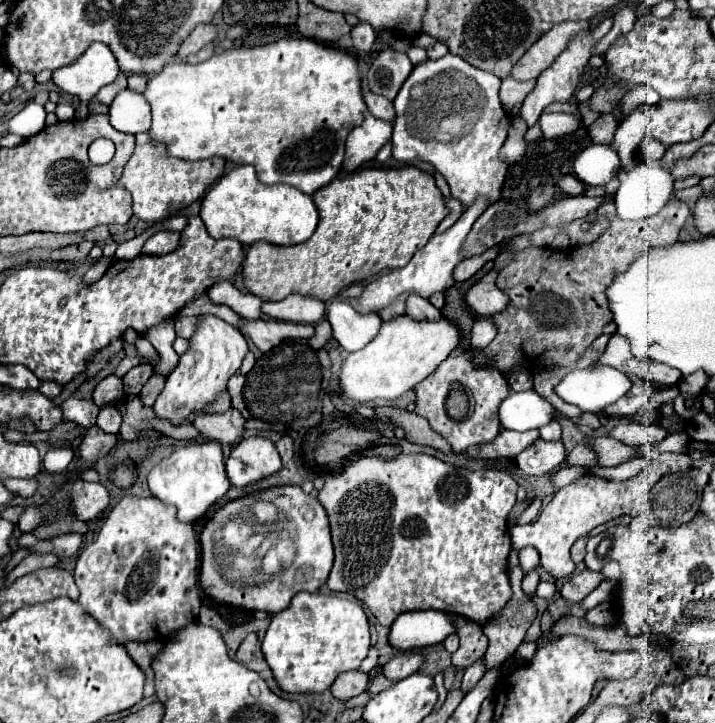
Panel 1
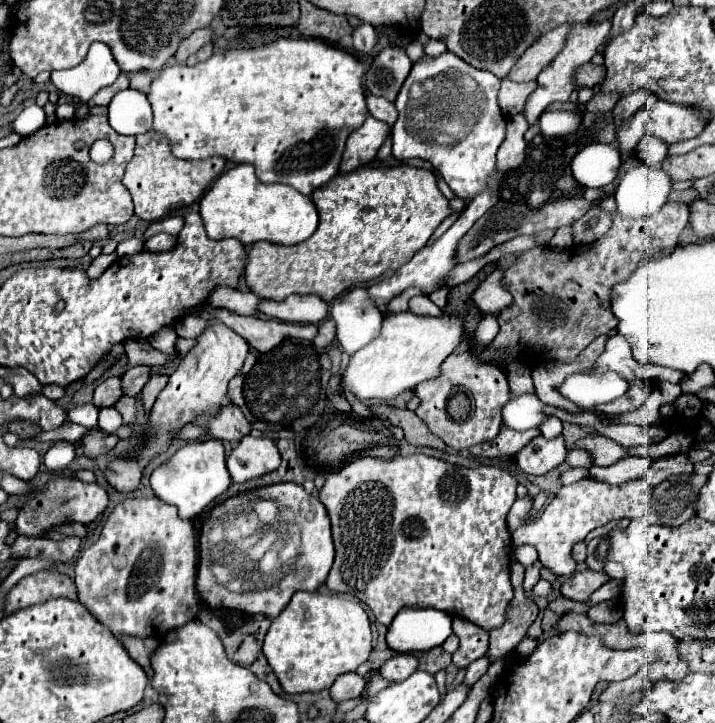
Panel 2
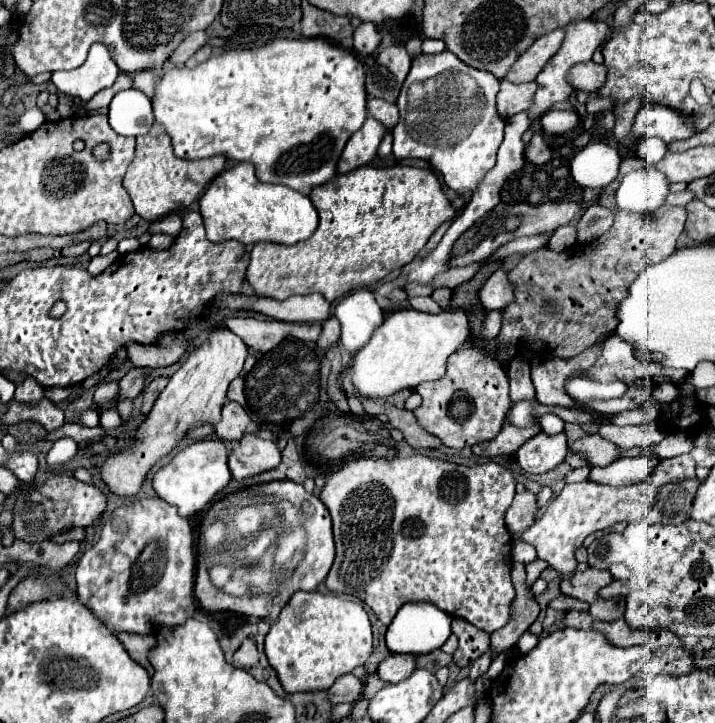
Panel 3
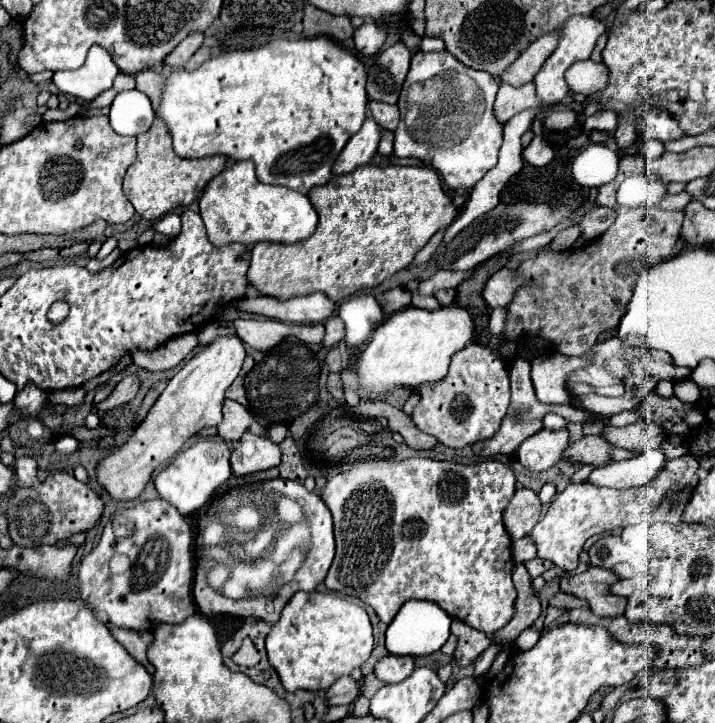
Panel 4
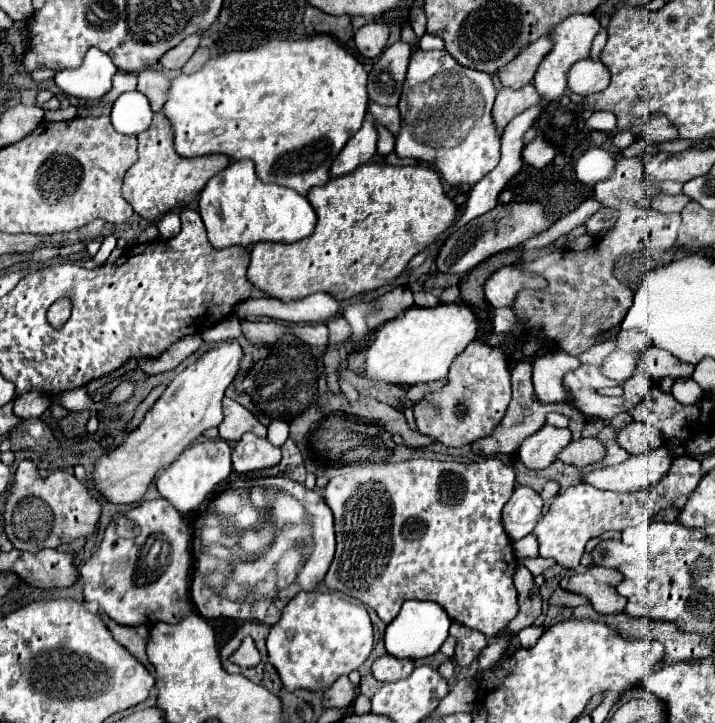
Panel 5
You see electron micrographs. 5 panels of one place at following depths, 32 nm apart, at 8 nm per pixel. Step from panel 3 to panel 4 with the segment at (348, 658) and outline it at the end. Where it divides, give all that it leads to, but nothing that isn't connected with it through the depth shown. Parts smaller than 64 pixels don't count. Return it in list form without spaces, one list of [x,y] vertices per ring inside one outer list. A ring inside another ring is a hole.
[[[296,592],[294,598],[284,606],[280,620],[272,626],[268,638],[266,638],[266,650],[268,650],[268,662],[276,668],[282,686],[288,692],[296,690],[328,690],[336,678],[350,674],[354,668],[362,666],[374,646],[372,638],[372,624],[366,614],[366,610],[346,598],[340,598],[334,592],[322,594],[322,592]]]

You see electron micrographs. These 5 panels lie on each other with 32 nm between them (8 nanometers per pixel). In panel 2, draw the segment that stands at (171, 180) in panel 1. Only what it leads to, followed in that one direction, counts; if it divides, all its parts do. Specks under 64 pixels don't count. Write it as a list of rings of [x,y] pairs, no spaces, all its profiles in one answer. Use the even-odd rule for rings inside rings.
[[[146,132],[136,136],[136,154],[126,168],[122,184],[128,188],[134,200],[136,216],[148,222],[156,222],[202,198],[214,178],[224,172],[224,162],[226,160],[218,156],[190,162],[180,160],[172,156],[172,150],[168,148],[168,140],[164,140],[164,136],[156,136],[156,132]]]

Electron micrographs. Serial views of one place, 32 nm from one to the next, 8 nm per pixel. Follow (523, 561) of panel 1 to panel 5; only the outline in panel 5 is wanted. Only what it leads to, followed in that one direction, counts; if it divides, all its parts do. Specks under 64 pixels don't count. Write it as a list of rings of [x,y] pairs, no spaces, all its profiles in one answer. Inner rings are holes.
[[[530,532],[526,538],[522,538],[520,542],[514,544],[514,554],[516,554],[518,560],[536,558],[538,556],[538,540],[536,540],[534,532]]]

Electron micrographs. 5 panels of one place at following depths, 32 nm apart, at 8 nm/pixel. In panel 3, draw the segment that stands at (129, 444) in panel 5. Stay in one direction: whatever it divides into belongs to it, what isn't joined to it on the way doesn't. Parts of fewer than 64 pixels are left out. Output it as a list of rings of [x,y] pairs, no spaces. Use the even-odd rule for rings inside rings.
[[[224,326],[212,332],[210,340],[206,340],[200,348],[192,350],[188,360],[180,366],[180,370],[170,378],[168,386],[162,390],[158,400],[154,402],[150,414],[138,428],[132,444],[124,446],[120,452],[106,458],[100,468],[100,478],[108,486],[108,490],[116,496],[136,496],[156,462],[168,456],[190,430],[202,424],[220,422],[220,410],[224,406],[226,390],[230,382],[240,374],[242,364],[246,360],[248,348],[244,340],[230,332]]]

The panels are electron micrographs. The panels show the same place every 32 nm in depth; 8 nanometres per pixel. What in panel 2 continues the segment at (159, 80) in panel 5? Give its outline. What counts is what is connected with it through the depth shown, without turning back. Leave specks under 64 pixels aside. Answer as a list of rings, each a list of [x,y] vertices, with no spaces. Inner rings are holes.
[[[138,72],[138,74],[134,74],[134,76],[130,78],[130,88],[148,94],[148,88],[150,88],[152,80],[154,80],[154,74],[152,74],[152,72]]]

